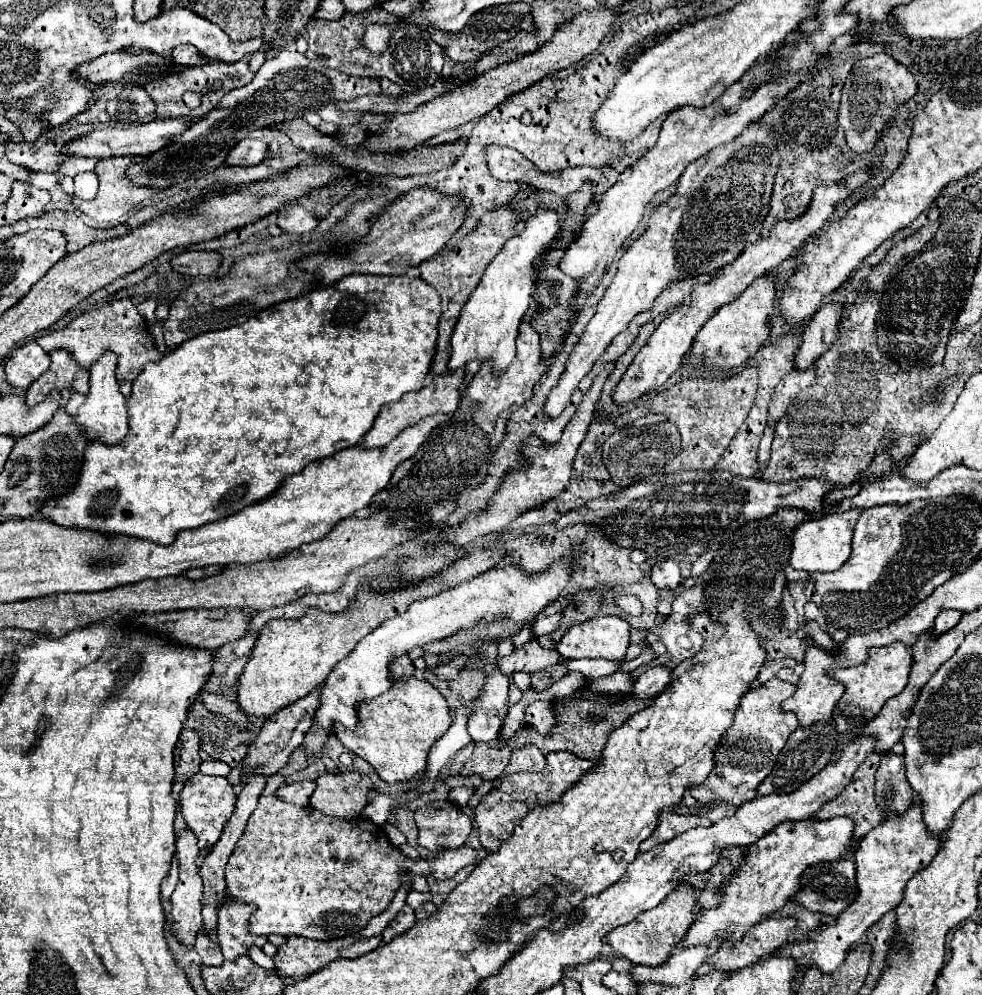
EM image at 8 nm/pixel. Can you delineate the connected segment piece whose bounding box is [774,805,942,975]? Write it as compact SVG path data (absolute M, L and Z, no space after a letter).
M916 805L908 809L900 817L886 819L884 825L878 825L874 831L864 835L856 849L856 881L858 881L858 897L842 915L834 917L834 927L820 927L818 931L810 933L808 939L802 943L786 943L774 951L778 957L790 957L796 961L796 971L806 973L808 969L816 967L820 973L830 975L838 965L846 959L846 951L854 941L858 941L864 931L876 923L886 911L896 909L902 901L902 893L906 883L914 877L914 873L928 867L930 859L934 859L942 839L932 837L926 831L922 821L922 807Z

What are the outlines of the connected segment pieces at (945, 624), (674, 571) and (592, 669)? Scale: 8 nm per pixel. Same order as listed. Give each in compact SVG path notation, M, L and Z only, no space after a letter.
M942 611L942 615L938 615L938 619L934 621L934 633L940 635L948 629L952 629L958 621L960 621L960 613L958 611Z
M668 559L668 561L662 561L662 563L656 563L652 567L652 583L658 587L658 589L676 589L684 579L680 577L680 567L676 561Z
M626 655L626 659L618 659L618 661L608 661L608 659L572 659L572 661L566 661L566 667L568 671L578 671L582 673L584 677L588 679L596 679L596 677L606 677L606 675L612 675L620 669L622 663L626 661L632 661L630 655Z

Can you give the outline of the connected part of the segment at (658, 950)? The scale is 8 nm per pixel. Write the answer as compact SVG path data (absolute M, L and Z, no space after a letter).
M682 883L682 887L674 889L658 907L638 915L632 923L622 925L610 935L606 935L606 943L616 951L616 955L630 959L636 965L662 965L670 957L672 949L684 939L686 931L690 929L694 921L694 909L698 905L698 899L694 897L694 889L688 883Z

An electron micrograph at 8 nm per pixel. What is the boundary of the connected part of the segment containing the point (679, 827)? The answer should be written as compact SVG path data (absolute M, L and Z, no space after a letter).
M662 811L660 813L660 823L654 831L654 835L650 835L650 839L642 841L642 847L640 851L648 851L650 847L656 847L658 843L664 843L664 841L670 841L674 839L674 835L680 835L688 829L695 827L709 827L711 822L700 815L678 815L678 813L672 813L672 811Z

